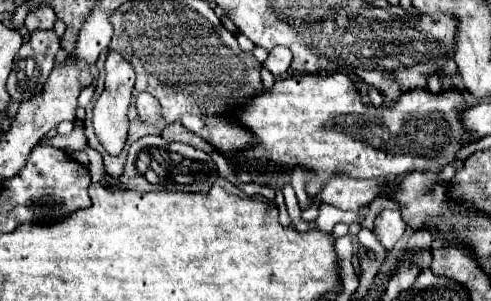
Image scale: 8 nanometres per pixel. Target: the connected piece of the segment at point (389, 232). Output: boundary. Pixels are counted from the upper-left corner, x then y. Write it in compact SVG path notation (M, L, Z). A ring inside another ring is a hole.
M383 210L374 222L374 233L377 240L391 250L395 246L395 242L403 236L405 232L405 222L401 218L401 212L395 210Z

